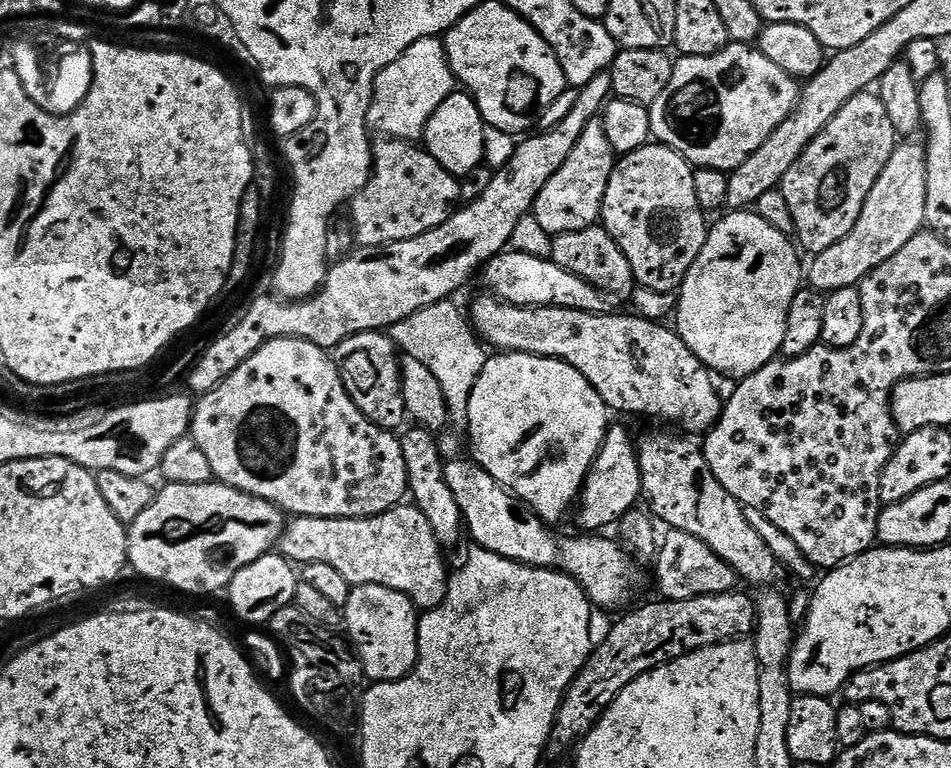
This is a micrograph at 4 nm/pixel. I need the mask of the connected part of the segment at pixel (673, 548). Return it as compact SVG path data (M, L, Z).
M675 530L667 533L669 536L659 541L654 567L656 567L656 588L659 595L665 600L689 600L699 596L717 596L727 592L737 591L738 577L735 570L710 546L692 534L677 532Z

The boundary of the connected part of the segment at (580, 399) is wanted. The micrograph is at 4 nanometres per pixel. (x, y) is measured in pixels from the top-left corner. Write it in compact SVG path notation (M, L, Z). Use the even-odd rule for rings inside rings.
M500 352L489 355L488 360L484 363L482 374L474 386L474 394L470 394L466 440L470 445L471 459L475 460L477 464L481 464L486 470L486 474L490 474L503 488L514 493L523 504L527 504L545 524L556 526L556 523L571 508L573 511L574 505L579 501L580 491L584 489L584 479L587 478L592 463L600 453L600 447L604 445L604 438L610 427L608 416L610 417L610 409L602 402L602 398L596 393L594 386L590 382L586 382L586 378L582 374L578 374L578 370L574 370L574 366L570 366L565 360L553 360L551 356L535 356L525 352Z

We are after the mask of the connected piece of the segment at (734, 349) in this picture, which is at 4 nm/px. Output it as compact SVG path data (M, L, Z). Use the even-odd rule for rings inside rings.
M732 210L717 220L720 221L714 224L702 246L702 254L698 254L678 289L674 330L709 372L739 382L780 356L782 337L786 335L786 314L790 314L790 302L794 302L794 294L802 287L801 253L789 237L774 230L754 210Z

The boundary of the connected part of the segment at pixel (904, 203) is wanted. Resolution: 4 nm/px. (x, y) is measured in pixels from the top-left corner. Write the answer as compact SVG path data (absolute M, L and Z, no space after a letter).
M900 142L890 154L890 162L882 170L878 182L870 190L866 202L862 206L862 214L858 214L858 222L834 246L815 253L811 257L812 269L807 269L806 280L815 291L827 294L843 288L854 288L861 280L865 280L875 268L882 266L914 234L925 227L926 218L926 156L923 143Z

